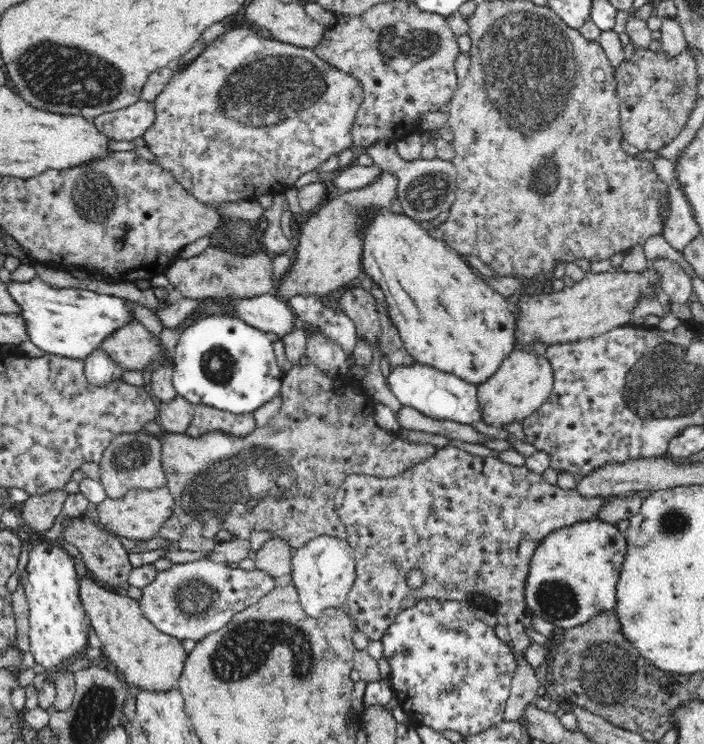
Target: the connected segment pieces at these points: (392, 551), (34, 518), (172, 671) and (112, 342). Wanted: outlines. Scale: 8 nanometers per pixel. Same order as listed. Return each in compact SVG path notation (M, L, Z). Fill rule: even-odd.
M448 445L446 447L437 448L432 456L428 456L426 460L422 460L422 462L410 466L406 472L402 472L392 478L378 478L368 475L349 476L345 478L338 487L333 502L335 504L336 515L338 515L338 518L342 521L346 529L346 539L348 543L350 543L350 547L352 547L352 554L356 562L357 575L352 588L349 590L346 602L348 605L347 613L352 618L356 629L366 634L369 640L381 640L388 626L390 626L396 616L398 616L398 610L401 609L400 601L404 596L412 596L418 600L437 598L450 601L462 600L462 602L486 602L486 604L492 605L493 611L500 612L507 620L507 627L511 636L510 645L514 653L517 654L517 669L513 676L510 696L507 700L503 721L514 722L515 724L516 722L520 722L526 706L529 706L530 702L535 702L536 696L542 692L541 685L538 683L538 679L536 679L532 665L522 657L521 653L524 648L530 646L531 639L524 633L524 622L522 622L525 613L529 612L526 601L524 600L524 580L526 580L526 574L528 574L528 562L530 562L530 558L532 558L532 554L534 554L534 548L540 544L540 540L544 540L544 538L554 530L564 528L564 526L570 526L570 524L574 524L574 522L596 519L596 514L598 514L603 503L606 501L600 497L586 499L586 497L582 497L576 489L567 490L558 487L558 485L551 485L549 482L546 482L542 474L532 472L526 466L514 466L504 461L484 456L483 454L473 455L462 450L460 447L456 448L455 446ZM411 570L420 570L424 575L424 581L421 587L412 588L407 585L406 574Z
M59 490L50 491L42 496L31 496L22 504L20 520L32 531L44 534L52 528L54 520L60 515L68 495L68 492Z
M86 576L79 579L78 590L90 626L104 646L106 660L118 668L118 674L132 689L170 690L178 687L187 656L179 638L160 632L143 615L139 601L128 595L108 591Z
M136 319L118 328L98 346L126 371L143 371L150 363L156 369L164 362L159 337Z

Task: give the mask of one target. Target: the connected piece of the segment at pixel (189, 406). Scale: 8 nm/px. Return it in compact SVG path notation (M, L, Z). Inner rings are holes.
M176 395L170 402L158 402L158 424L171 433L183 433L190 426L194 416L194 404L186 398Z

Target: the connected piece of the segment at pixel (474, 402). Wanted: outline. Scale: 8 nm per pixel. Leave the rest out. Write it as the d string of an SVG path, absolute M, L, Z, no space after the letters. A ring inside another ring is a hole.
M414 362L412 365L401 365L392 369L386 382L402 406L411 406L426 416L471 425L480 421L477 385L458 376Z

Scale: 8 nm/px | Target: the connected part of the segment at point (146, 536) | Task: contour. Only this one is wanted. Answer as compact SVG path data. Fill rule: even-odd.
M167 486L154 490L132 489L120 498L113 499L107 496L102 501L94 507L101 528L118 538L138 541L147 541L158 536L160 527L170 515L173 515L176 508L173 494Z

